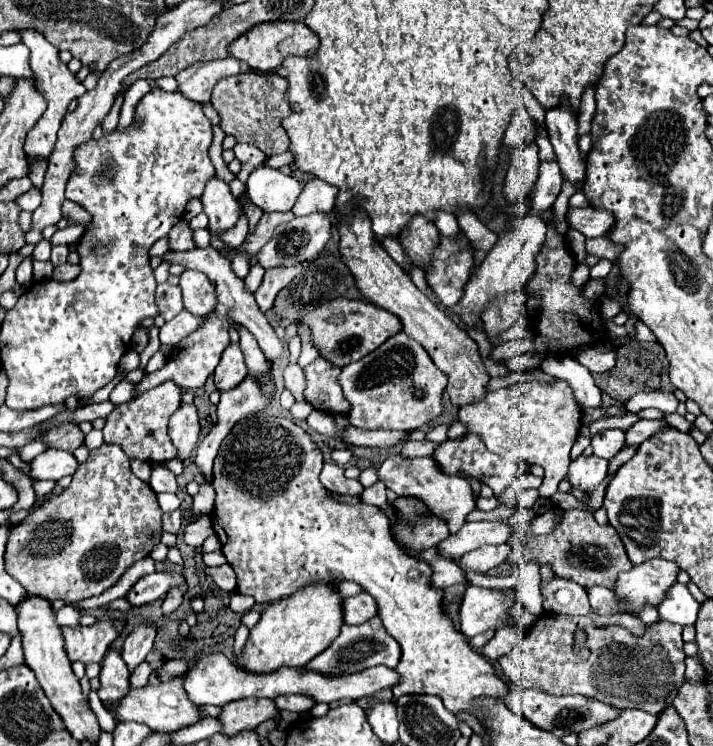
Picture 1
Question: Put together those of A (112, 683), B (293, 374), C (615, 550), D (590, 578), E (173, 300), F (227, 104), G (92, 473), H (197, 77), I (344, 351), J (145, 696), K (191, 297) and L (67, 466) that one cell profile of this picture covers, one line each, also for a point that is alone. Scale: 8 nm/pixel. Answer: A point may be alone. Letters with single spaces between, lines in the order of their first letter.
A
B
C D
E
F
G
H
I
J
K
L

